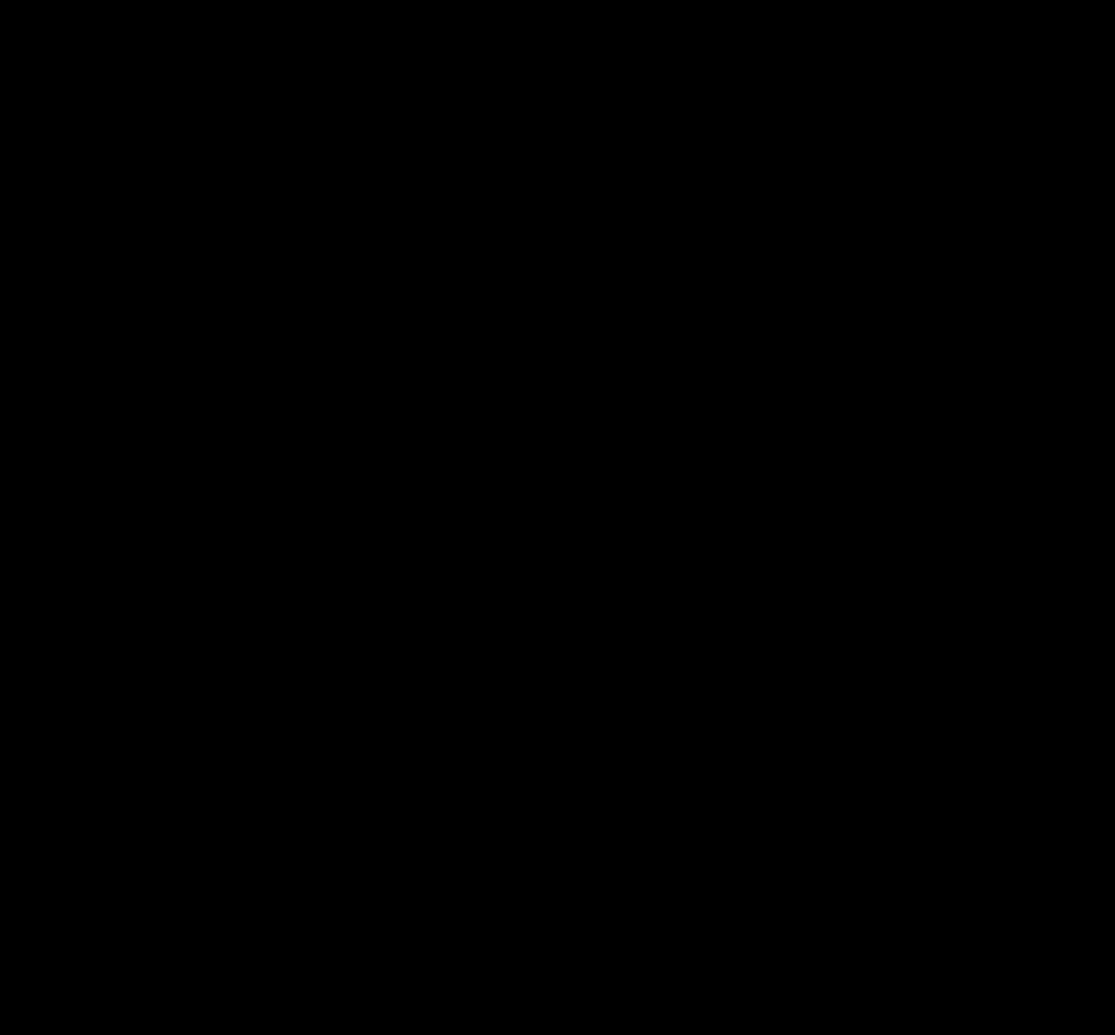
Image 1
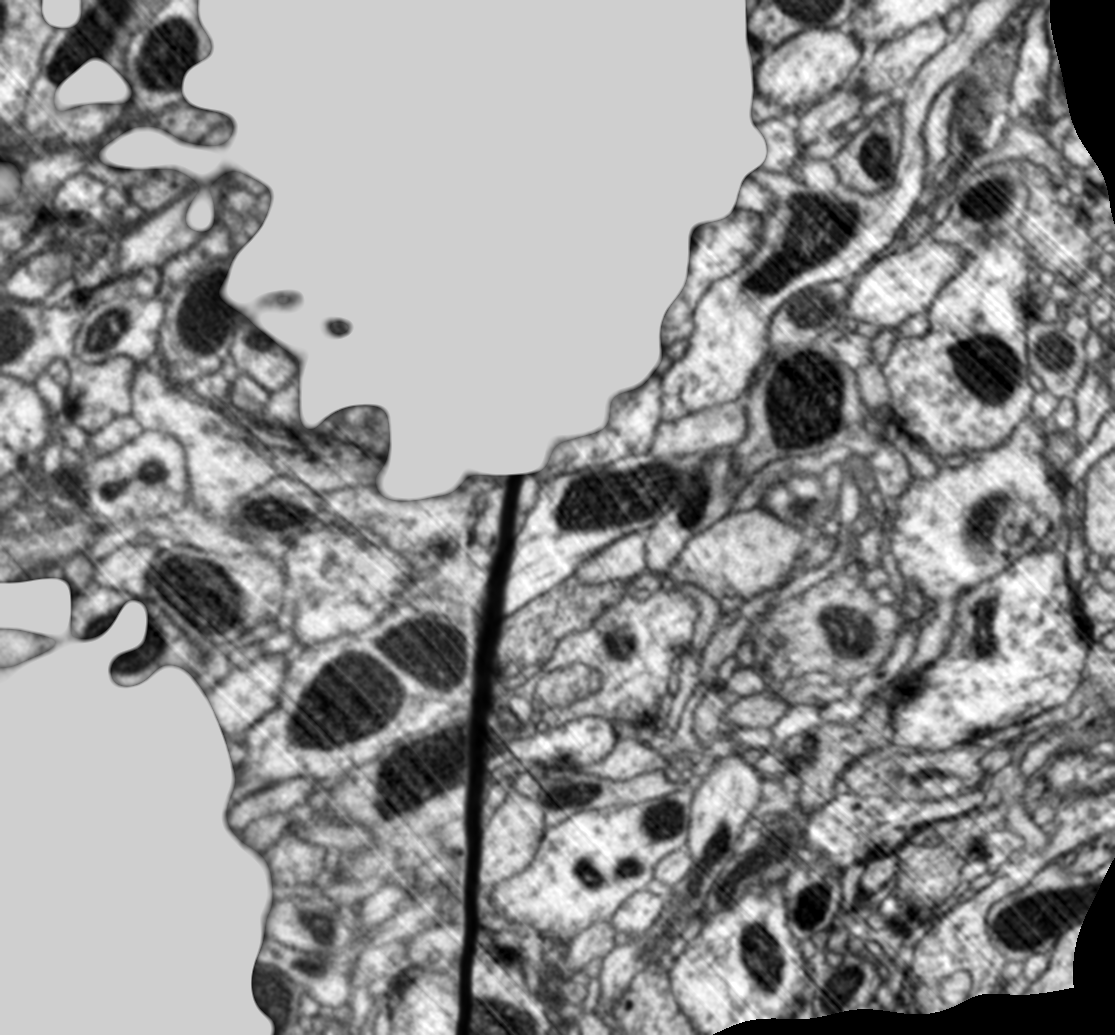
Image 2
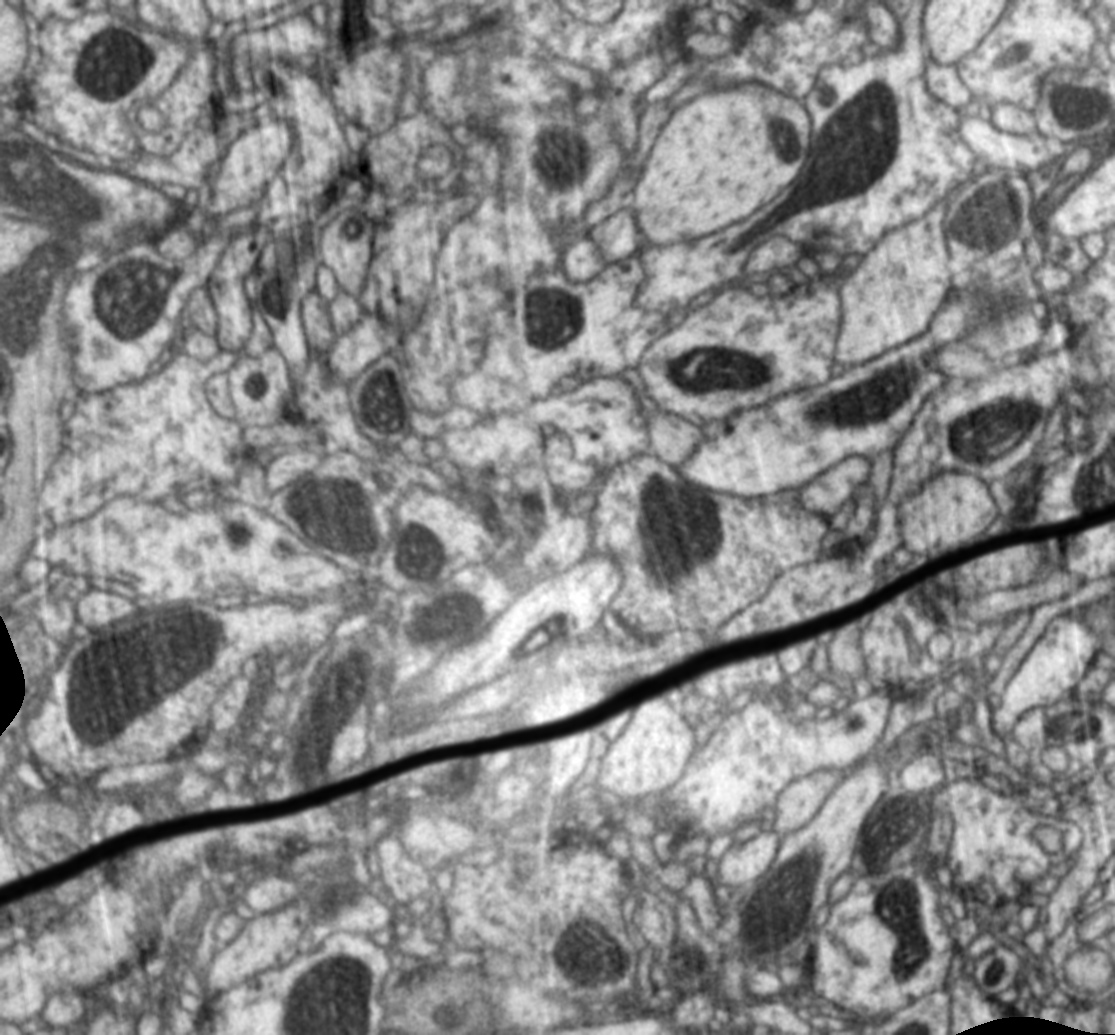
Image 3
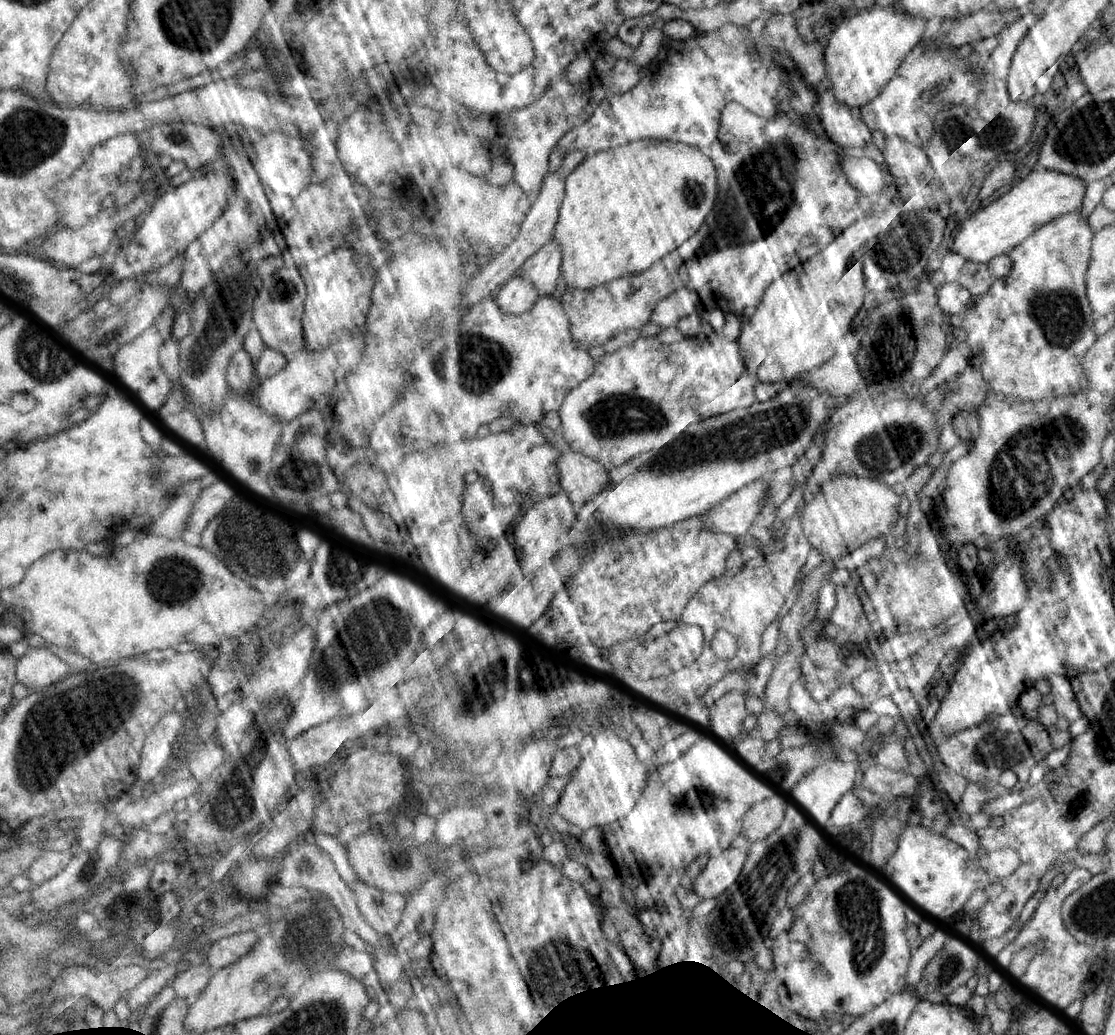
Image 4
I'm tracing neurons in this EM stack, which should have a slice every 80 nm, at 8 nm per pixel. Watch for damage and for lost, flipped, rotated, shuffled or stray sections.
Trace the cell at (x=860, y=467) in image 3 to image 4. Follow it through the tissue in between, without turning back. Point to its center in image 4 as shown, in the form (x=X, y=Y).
(x=734, y=517)

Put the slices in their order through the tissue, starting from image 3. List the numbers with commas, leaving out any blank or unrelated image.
3, 4, 2

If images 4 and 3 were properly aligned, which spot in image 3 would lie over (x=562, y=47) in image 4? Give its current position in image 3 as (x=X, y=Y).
(x=654, y=0)

